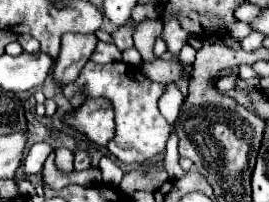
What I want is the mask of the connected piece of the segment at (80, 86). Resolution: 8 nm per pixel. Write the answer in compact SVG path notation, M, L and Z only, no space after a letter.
M87 62L79 80L63 88L63 96L71 98L77 92L85 92L89 98L105 96L115 106L115 136L109 140L109 152L125 164L143 164L165 152L165 144L171 134L171 126L161 116L157 102L165 92L165 84L149 80L137 66L125 62L95 64Z

